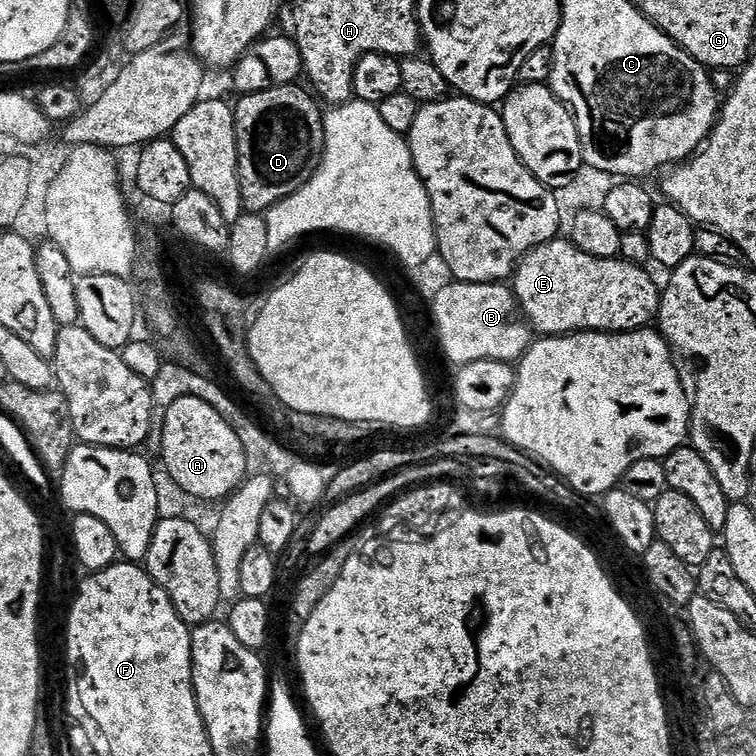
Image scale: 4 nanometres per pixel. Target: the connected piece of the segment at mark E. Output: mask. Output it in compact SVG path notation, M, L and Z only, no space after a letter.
M557 238L539 244L520 261L514 273L514 291L529 325L544 336L567 336L573 332L635 332L649 327L660 315L662 288L652 281L646 269L639 264L629 264L623 258L607 260L592 256L571 239Z

